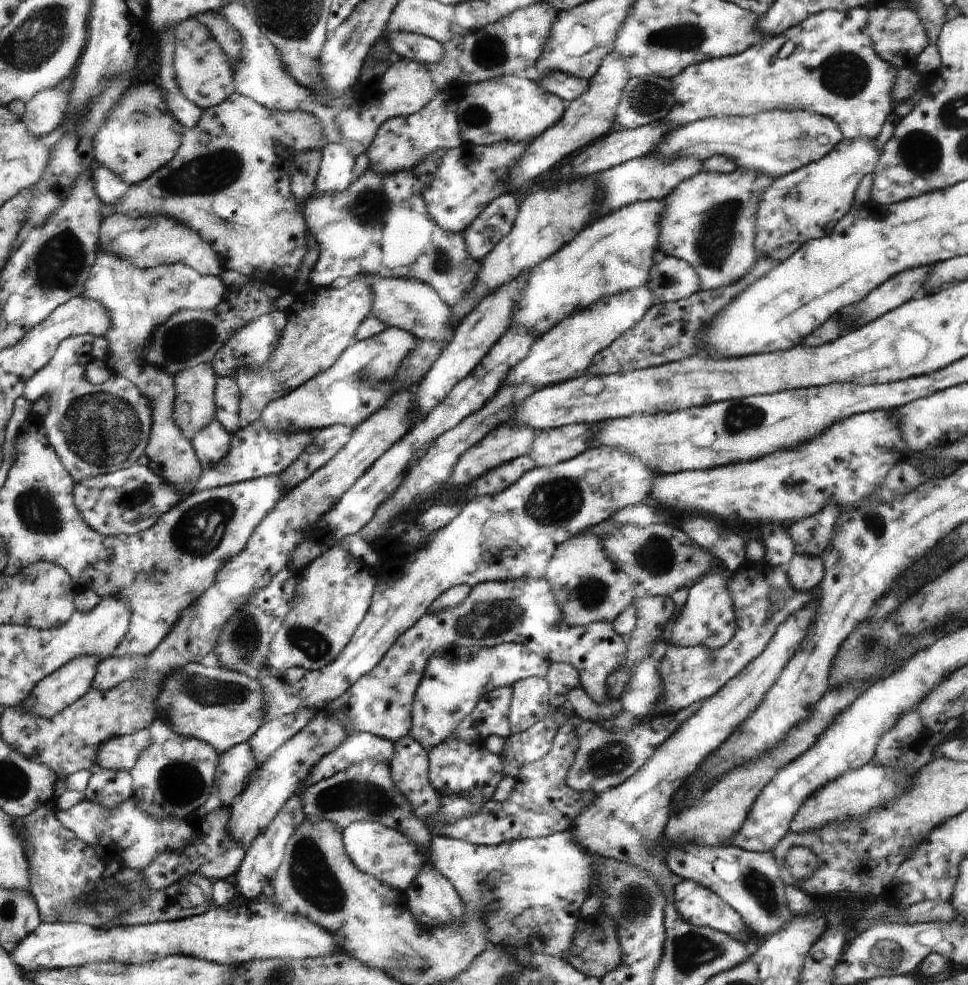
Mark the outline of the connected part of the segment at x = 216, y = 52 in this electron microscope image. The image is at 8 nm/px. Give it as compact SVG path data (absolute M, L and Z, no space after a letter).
M192 17L182 22L182 26L178 26L174 36L176 36L176 44L172 54L172 70L174 70L176 86L182 92L182 96L202 110L227 101L236 89L232 63L221 44L210 35L208 28Z

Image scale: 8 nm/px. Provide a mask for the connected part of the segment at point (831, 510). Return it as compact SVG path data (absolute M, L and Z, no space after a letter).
M830 504L821 513L788 525L788 532L796 544L796 554L821 557L826 546L829 546L834 538L836 518L842 512L850 510L854 508L840 508Z

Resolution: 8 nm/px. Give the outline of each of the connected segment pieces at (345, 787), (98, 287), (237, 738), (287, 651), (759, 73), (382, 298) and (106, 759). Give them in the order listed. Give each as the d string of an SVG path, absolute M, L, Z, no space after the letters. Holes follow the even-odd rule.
M364 762L362 764L354 764L350 768L346 768L342 774L334 774L328 780L320 780L316 784L301 790L300 804L302 804L302 812L305 819L312 820L330 820L338 827L346 828L350 822L366 822L366 820L378 820L384 826L394 826L396 830L402 830L402 834L406 834L406 838L414 840L414 844L422 846L430 840L430 832L426 827L426 822L422 824L422 818L417 816L414 808L410 808L408 800L400 794L398 786L394 783L392 768L388 768L384 762L382 764L374 764Z
M99 249L89 281L80 294L82 298L100 302L109 312L110 329L105 338L112 352L108 365L113 375L122 376L134 384L151 404L152 437L145 450L146 457L150 459L148 467L166 482L182 490L182 493L191 491L190 488L201 478L202 466L193 450L192 440L176 422L176 376L144 362L137 353L149 344L158 326L164 325L174 314L180 310L214 310L225 299L227 290L228 287L219 276L200 274L182 264L141 268Z
M190 663L174 670L162 681L156 717L164 719L177 734L204 739L220 756L238 744L250 742L261 729L266 720L262 691L262 684L246 674Z
M340 543L333 545L326 553L323 553L318 558L318 562L314 562L314 566L308 566L300 580L300 590L302 590L302 594L298 596L300 602L294 608L294 614L286 618L286 626L278 630L278 638L274 638L274 646L270 646L268 666L280 671L294 667L316 671L325 669L327 665L337 661L372 608L371 599L377 580L373 574L370 574L369 568L361 558L351 556Z
M854 8L848 12L826 10L814 14L801 25L795 25L777 37L764 39L745 53L691 65L677 77L670 78L676 102L668 115L662 118L662 122L668 124L669 129L674 129L711 117L751 116L775 109L808 111L830 118L847 141L854 141L854 138L874 141L893 114L896 102L892 98L892 90L896 72L900 68L878 58L866 31L868 20L869 10L866 8ZM788 40L796 44L796 49L788 58L778 58L776 54Z
M372 276L374 318L382 320L387 327L406 330L417 339L438 339L444 342L443 350L453 341L458 320L452 308L440 298L428 283L414 278L381 278Z
M143 729L138 734L112 738L98 750L98 764L102 768L114 768L114 770L132 770L136 764L138 754L152 744L152 736L149 730Z

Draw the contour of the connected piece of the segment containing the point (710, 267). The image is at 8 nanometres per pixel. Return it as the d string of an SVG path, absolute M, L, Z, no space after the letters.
M737 168L732 174L710 174L710 172L701 172L694 177L686 178L686 181L683 181L681 185L669 195L669 197L662 200L662 202L665 202L665 213L662 214L661 235L657 248L667 256L688 262L689 266L692 266L701 278L702 291L718 290L721 289L722 286L732 286L734 285L734 282L742 281L753 272L753 268L758 262L758 255L756 248L754 247L757 233L757 211L760 209L762 194L765 193L771 185L773 185L773 178L770 178L768 174L754 174L754 172L750 172L750 170L742 170L742 168Z

